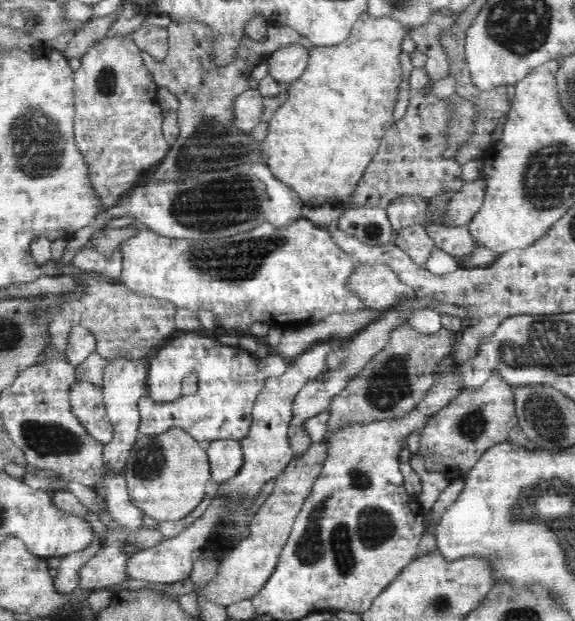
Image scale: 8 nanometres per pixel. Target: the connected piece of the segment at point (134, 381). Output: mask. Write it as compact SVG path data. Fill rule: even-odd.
M124 354L109 359L109 364L103 368L104 406L110 422L114 427L113 441L104 444L102 448L102 461L105 469L113 471L113 475L124 471L128 462L129 452L133 450L135 442L139 440L139 426L141 414L139 413L139 400L148 397L147 388L148 361L144 358L128 360Z

